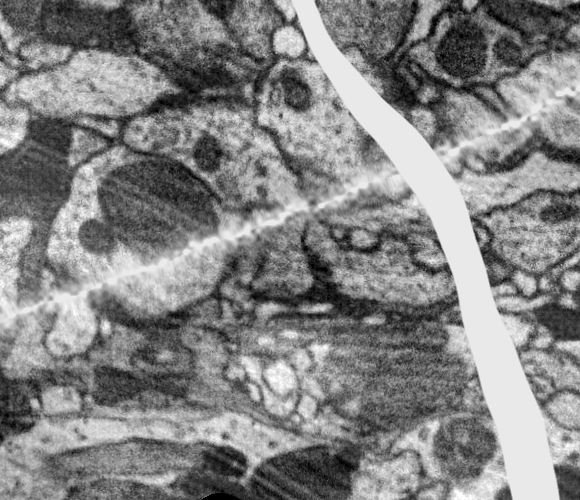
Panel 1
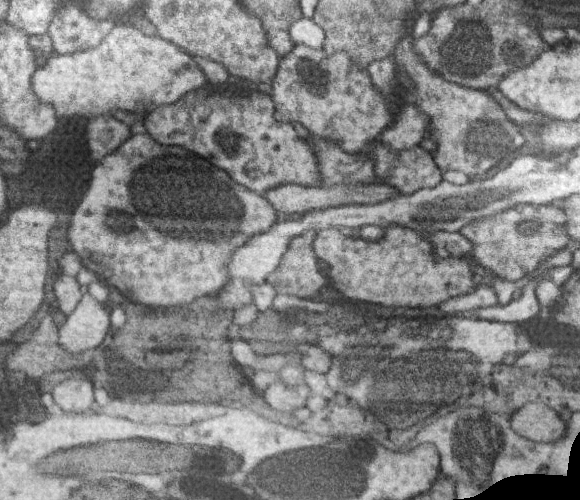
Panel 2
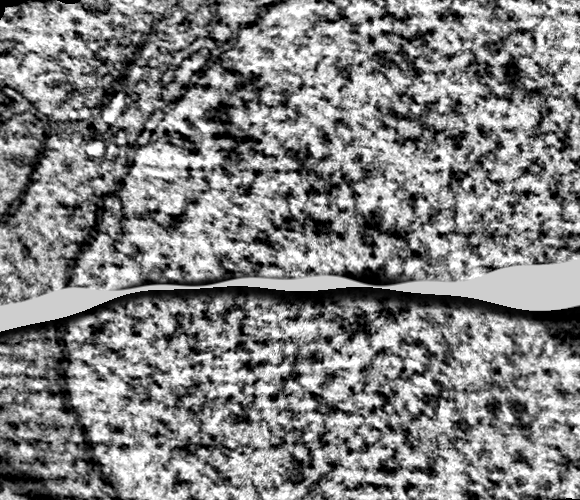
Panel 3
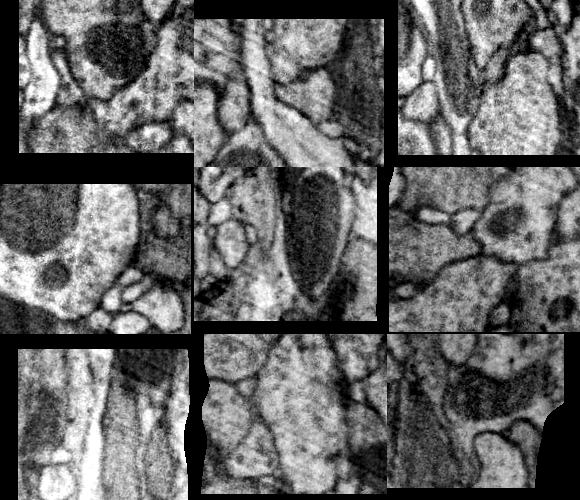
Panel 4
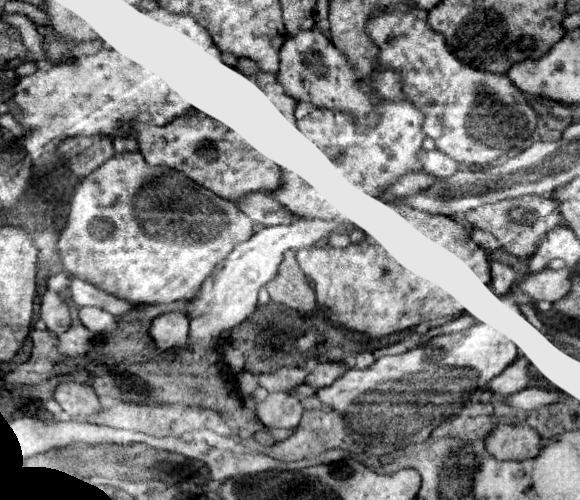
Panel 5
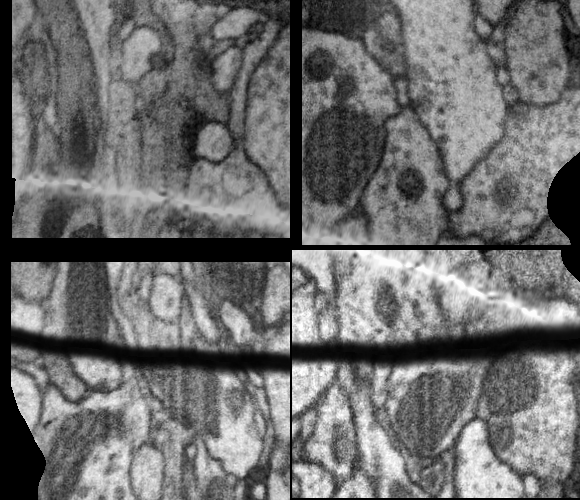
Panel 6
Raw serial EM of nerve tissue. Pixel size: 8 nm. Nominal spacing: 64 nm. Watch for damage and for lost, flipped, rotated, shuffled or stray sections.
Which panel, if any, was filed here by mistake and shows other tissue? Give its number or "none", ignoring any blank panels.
3

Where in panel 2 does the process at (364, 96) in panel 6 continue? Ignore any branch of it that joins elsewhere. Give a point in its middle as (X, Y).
(158, 223)

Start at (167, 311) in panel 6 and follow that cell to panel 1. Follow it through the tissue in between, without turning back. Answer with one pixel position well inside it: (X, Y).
(279, 408)

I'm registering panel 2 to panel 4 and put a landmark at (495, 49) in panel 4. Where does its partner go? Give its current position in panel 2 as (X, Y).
(478, 243)

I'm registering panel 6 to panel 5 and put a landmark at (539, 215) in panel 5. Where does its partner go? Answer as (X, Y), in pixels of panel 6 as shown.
(337, 469)

